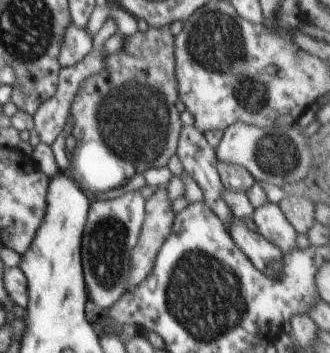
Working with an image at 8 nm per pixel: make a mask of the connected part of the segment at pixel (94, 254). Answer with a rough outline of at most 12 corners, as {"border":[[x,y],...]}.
{"border":[[138,190],[90,204],[82,242],[89,300],[127,293],[145,218]]}

